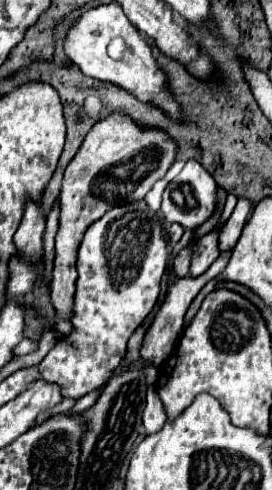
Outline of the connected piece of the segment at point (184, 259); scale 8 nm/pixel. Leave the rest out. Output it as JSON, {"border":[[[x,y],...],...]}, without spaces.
{"border":[[[189,244],[187,248],[183,248],[183,250],[175,256],[175,260],[173,260],[173,276],[175,276],[175,278],[183,278],[183,276],[189,274],[189,264],[191,264],[191,246],[193,246],[193,244]]]}

